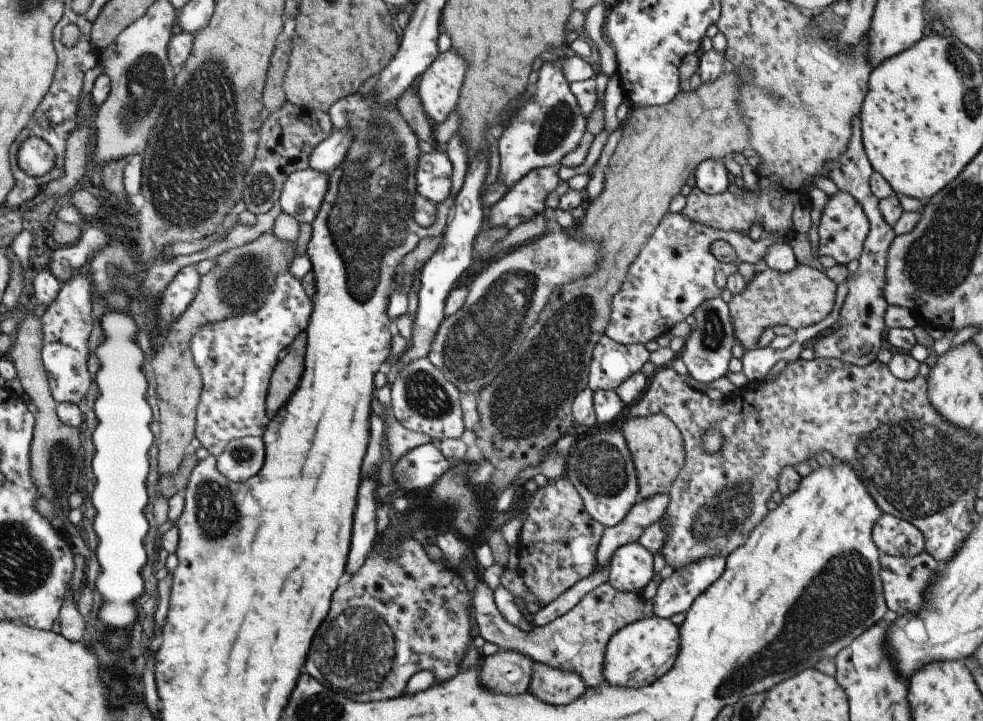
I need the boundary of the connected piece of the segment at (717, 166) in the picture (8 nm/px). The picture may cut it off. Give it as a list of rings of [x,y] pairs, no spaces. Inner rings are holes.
[[[703,160],[696,166],[693,177],[695,187],[700,192],[710,195],[719,194],[727,190],[727,170],[723,160]]]

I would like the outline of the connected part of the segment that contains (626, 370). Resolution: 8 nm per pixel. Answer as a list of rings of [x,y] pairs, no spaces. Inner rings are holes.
[[[604,334],[593,348],[587,387],[593,391],[615,390],[648,360],[649,352],[642,344],[624,345]]]

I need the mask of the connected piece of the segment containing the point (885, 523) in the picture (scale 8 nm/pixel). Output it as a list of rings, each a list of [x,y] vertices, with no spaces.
[[[882,513],[871,529],[871,540],[880,555],[911,558],[924,550],[923,536],[915,526],[903,519]]]

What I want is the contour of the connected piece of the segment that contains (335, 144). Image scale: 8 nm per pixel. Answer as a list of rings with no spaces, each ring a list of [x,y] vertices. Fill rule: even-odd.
[[[332,130],[332,133],[311,150],[307,160],[308,168],[329,174],[343,160],[353,136],[349,130]]]

